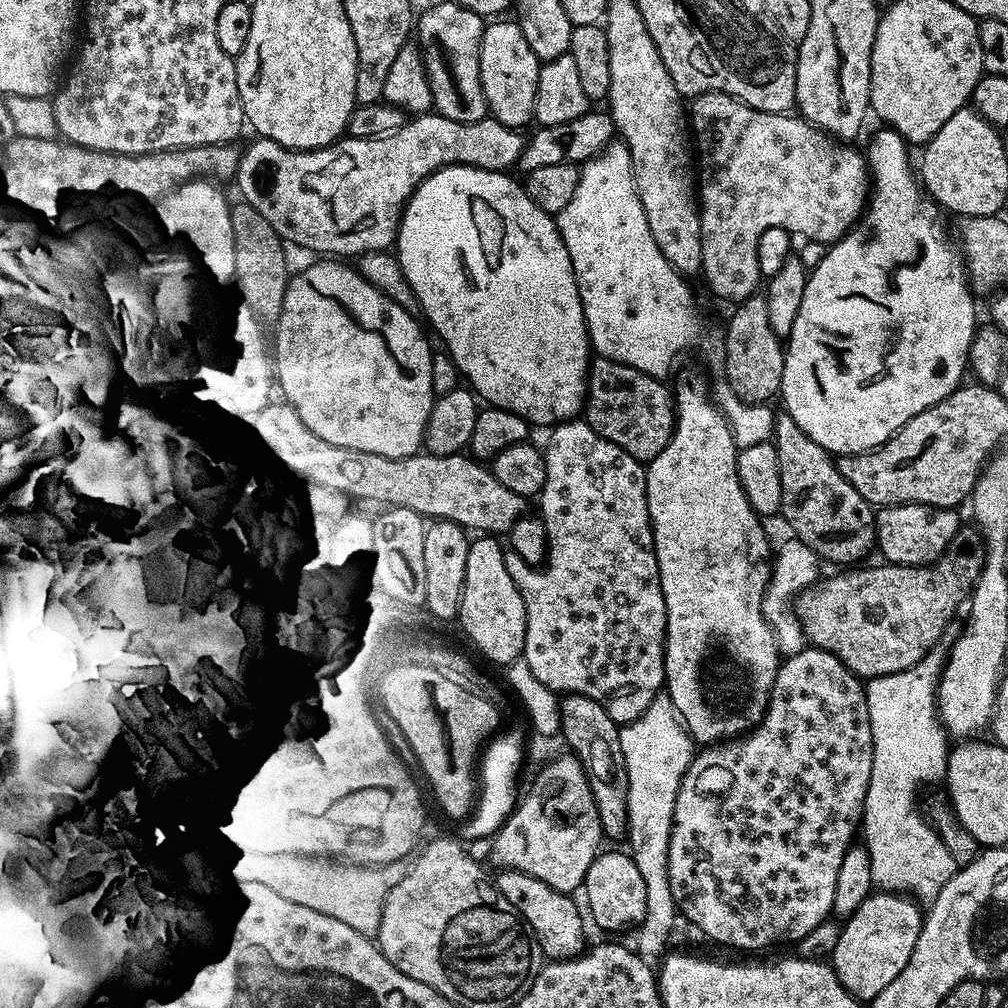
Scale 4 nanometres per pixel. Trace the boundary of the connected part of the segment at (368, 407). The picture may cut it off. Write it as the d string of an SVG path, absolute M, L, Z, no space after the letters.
M324 258L321 264L312 264L305 272L291 277L284 299L283 315L288 316L288 361L284 364L284 392L287 403L293 404L298 414L318 438L326 438L334 446L346 446L346 450L362 450L366 454L382 454L382 458L402 458L417 455L425 447L428 435L428 420L432 416L434 393L431 382L431 362L433 346L428 345L424 332L419 328L417 317L411 314L398 302L383 296L351 263L341 262L336 258Z

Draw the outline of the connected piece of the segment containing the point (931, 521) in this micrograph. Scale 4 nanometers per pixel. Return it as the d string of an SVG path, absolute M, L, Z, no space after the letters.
M889 504L876 512L875 547L890 564L920 567L934 564L948 548L948 543L962 527L961 513L951 508L935 508L925 504Z

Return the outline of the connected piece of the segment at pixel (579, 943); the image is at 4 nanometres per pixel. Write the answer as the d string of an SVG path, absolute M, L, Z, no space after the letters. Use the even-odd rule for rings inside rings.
M501 871L500 877L495 877L496 889L522 914L522 918L531 926L532 932L536 935L536 941L542 946L545 957L549 961L553 960L573 960L574 957L581 955L585 951L584 944L584 920L580 917L580 908L572 901L573 897L566 892L556 892L546 882L542 882L533 876L527 876L521 872Z

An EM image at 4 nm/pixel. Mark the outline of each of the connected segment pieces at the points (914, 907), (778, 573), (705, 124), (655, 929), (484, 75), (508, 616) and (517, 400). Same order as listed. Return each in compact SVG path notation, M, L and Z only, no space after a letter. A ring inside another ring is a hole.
M873 891L866 902L843 921L838 946L834 946L830 957L838 982L857 1000L871 1002L902 974L906 962L910 962L922 925L922 908L913 897L899 892Z
M789 537L781 547L777 547L771 578L763 596L763 616L768 624L773 625L773 632L776 635L776 645L779 648L781 657L788 659L798 654L807 647L807 640L801 628L801 622L796 618L794 611L795 598L808 587L817 583L820 559L816 552L810 550L805 543L795 537Z
M707 92L695 97L690 104L690 132L694 137L694 148L698 153L698 199L700 202L700 225L702 226L702 276L708 279L712 292L724 300L739 302L750 295L749 290L762 280L758 270L758 238L763 232L771 228L784 228L797 237L805 236L808 240L817 240L823 246L831 246L851 230L852 225L860 219L865 211L870 195L870 173L865 153L860 152L848 142L837 142L827 132L814 127L809 120L799 114L785 114L783 112L763 112L746 106L738 98L725 92Z
M661 694L646 706L646 710L629 724L620 729L622 742L622 758L626 758L626 774L628 775L628 834L627 843L632 843L630 855L637 864L643 881L646 882L646 914L645 920L631 934L625 935L622 942L631 952L637 952L642 962L653 966L659 965L669 947L668 935L678 921L678 909L674 902L674 894L670 894L670 870L668 855L670 854L670 834L674 822L674 804L678 802L678 790L684 781L688 767L692 765L694 741L680 719L674 702L666 694Z
M500 18L485 27L484 40L480 43L480 77L491 119L517 130L523 129L523 124L533 123L541 63L515 19Z
M480 534L470 543L470 554L466 560L466 582L464 594L460 603L458 624L464 627L466 635L472 639L472 644L488 660L496 664L509 666L515 660L521 659L526 638L526 606L518 586L514 586L514 578L510 578L510 570L506 570L505 545L499 544L497 537L492 534Z
M451 164L439 168L430 174L414 190L404 206L400 219L400 229L396 235L394 255L406 274L406 280L414 286L418 294L423 319L432 323L440 340L461 377L470 385L473 392L485 405L494 408L505 408L527 420L529 425L555 426L565 420L575 420L585 411L588 399L588 366L590 363L590 345L588 343L588 327L584 317L584 307L580 297L580 284L574 274L574 266L570 262L570 254L566 250L566 242L562 242L562 234L558 230L553 213L542 210L530 198L523 183L508 176L507 171L495 172L485 168L475 168L469 164Z

